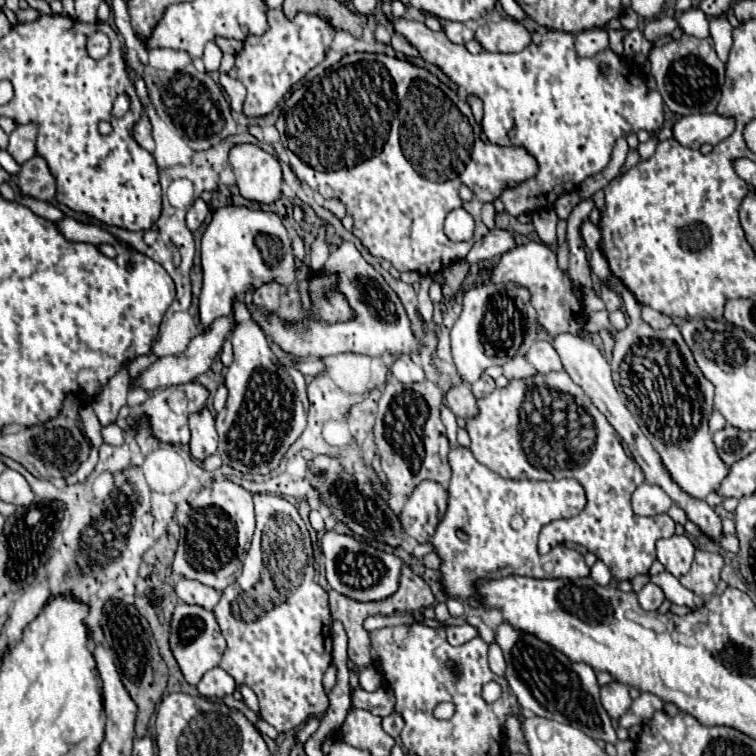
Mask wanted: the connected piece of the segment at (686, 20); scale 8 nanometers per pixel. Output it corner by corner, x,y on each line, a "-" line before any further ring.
698,8
682,12
680,18
678,18
678,26
682,28
684,34
690,34
690,36
696,36
696,38
706,38
710,34
708,32
708,18

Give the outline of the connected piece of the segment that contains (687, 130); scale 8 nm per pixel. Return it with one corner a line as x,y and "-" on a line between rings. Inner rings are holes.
710,114
710,116
684,116
674,128
674,140
690,150
700,150
702,144
718,144
734,130
734,120

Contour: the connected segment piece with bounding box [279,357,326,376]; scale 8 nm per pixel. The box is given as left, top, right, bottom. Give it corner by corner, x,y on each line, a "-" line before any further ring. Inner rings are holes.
284,357
279,359
279,362
282,365
294,367
297,370
300,370
304,376
316,376
326,370
326,366
324,366
324,362
322,360
293,362
290,357

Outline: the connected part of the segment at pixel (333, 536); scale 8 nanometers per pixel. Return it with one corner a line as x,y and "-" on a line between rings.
326,530
322,534
322,552
324,552
326,580
332,590
358,602
386,600
398,590
402,560
394,554
382,552
366,542
358,542
348,534
338,534
336,530

